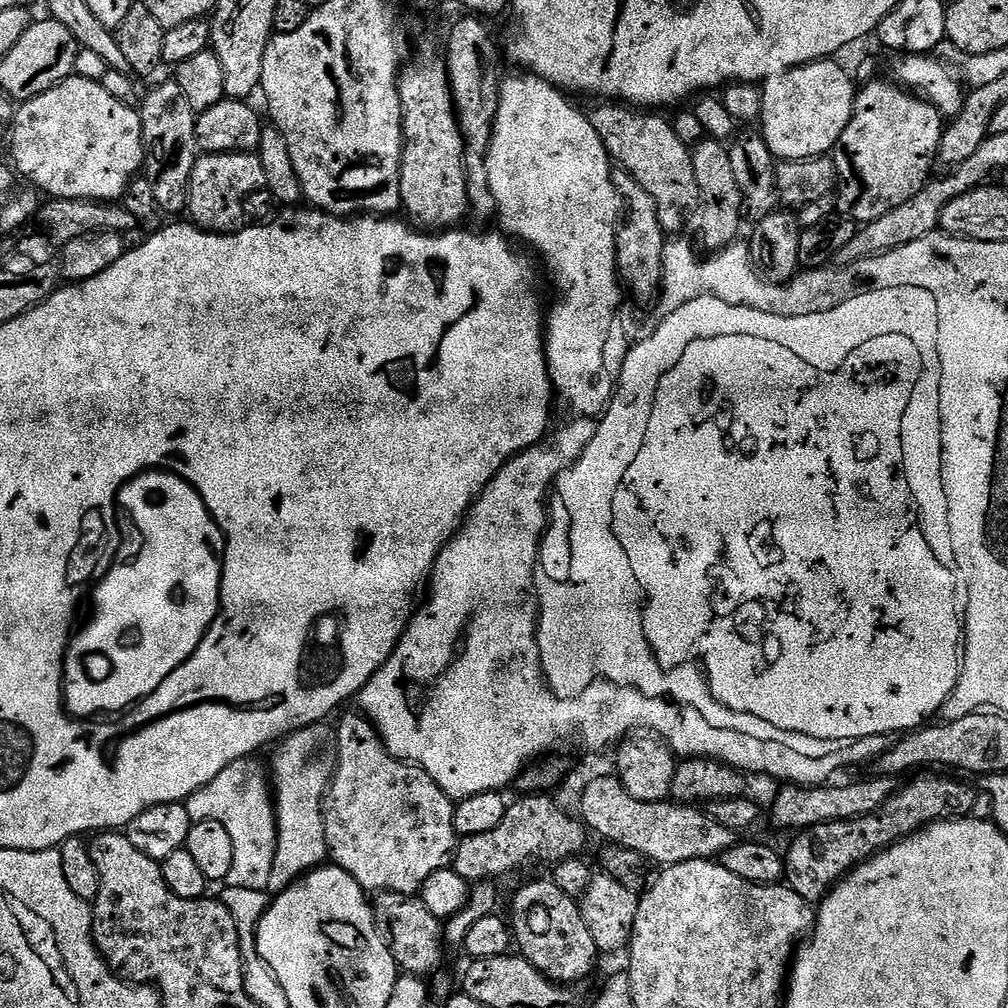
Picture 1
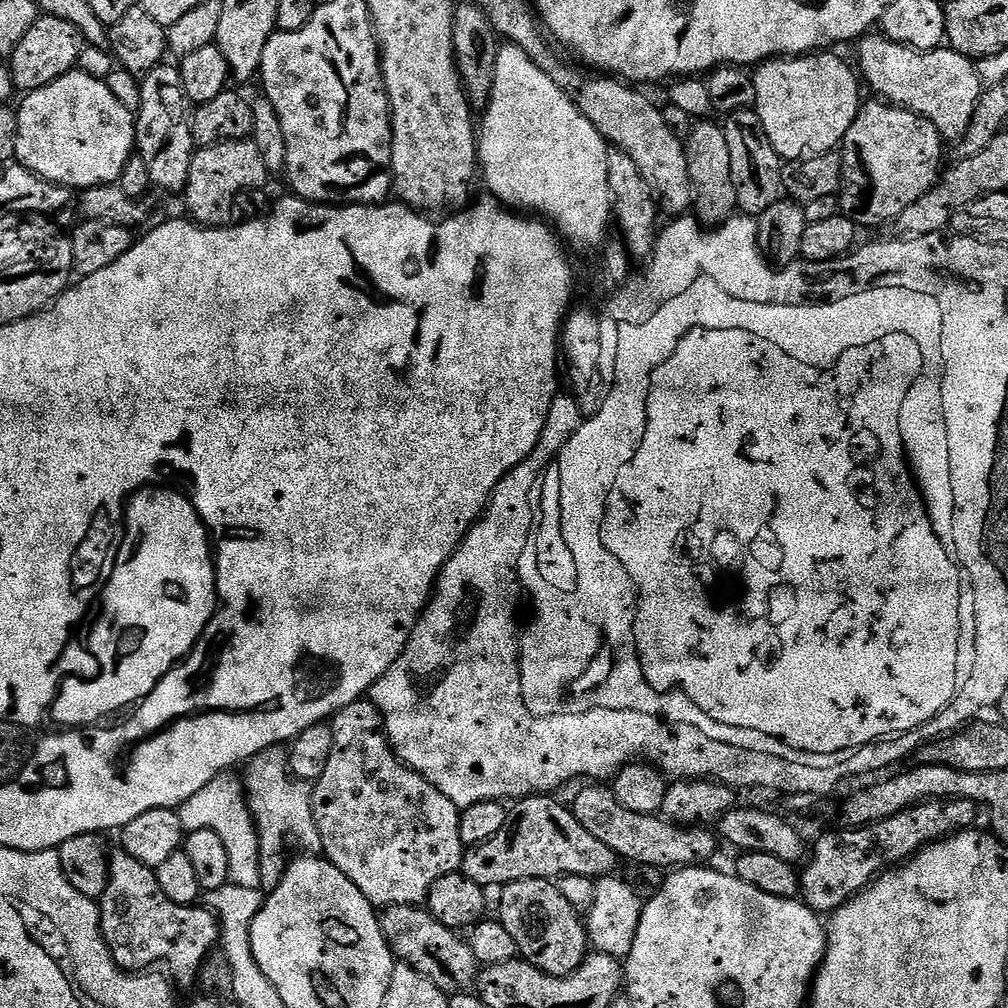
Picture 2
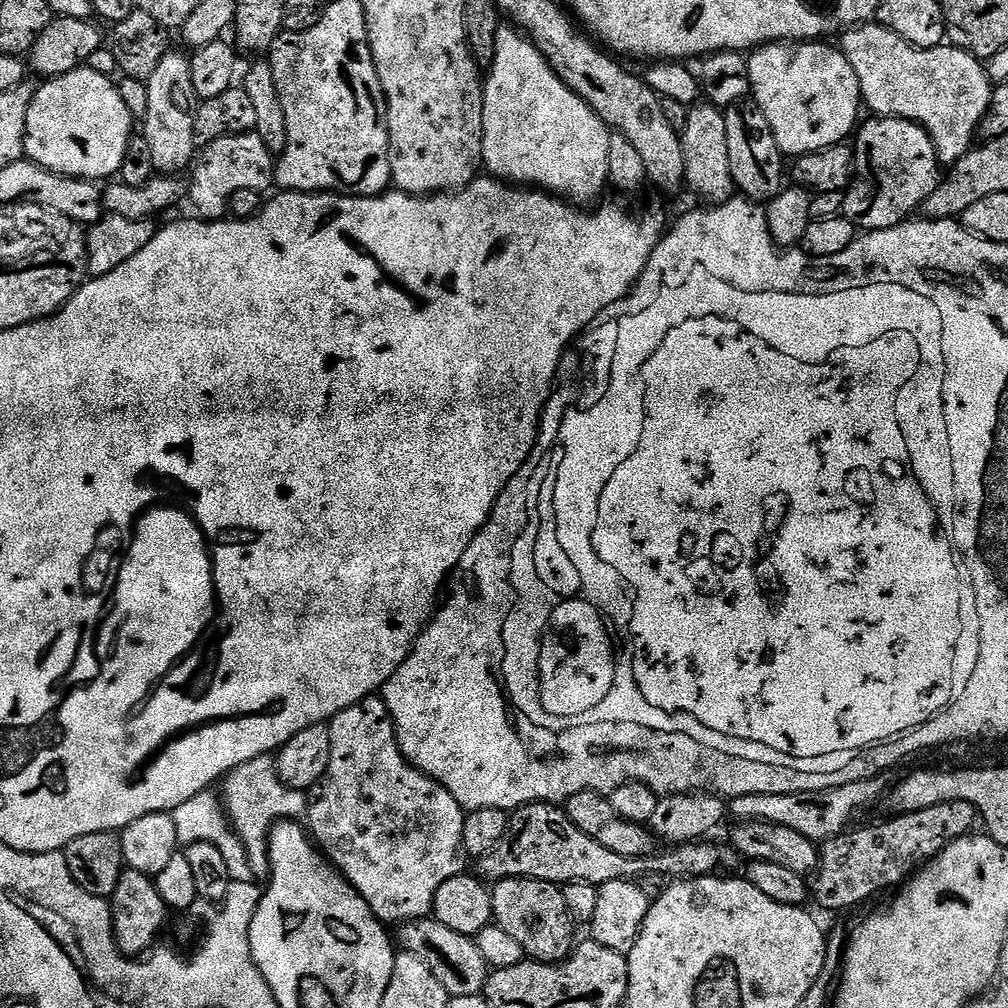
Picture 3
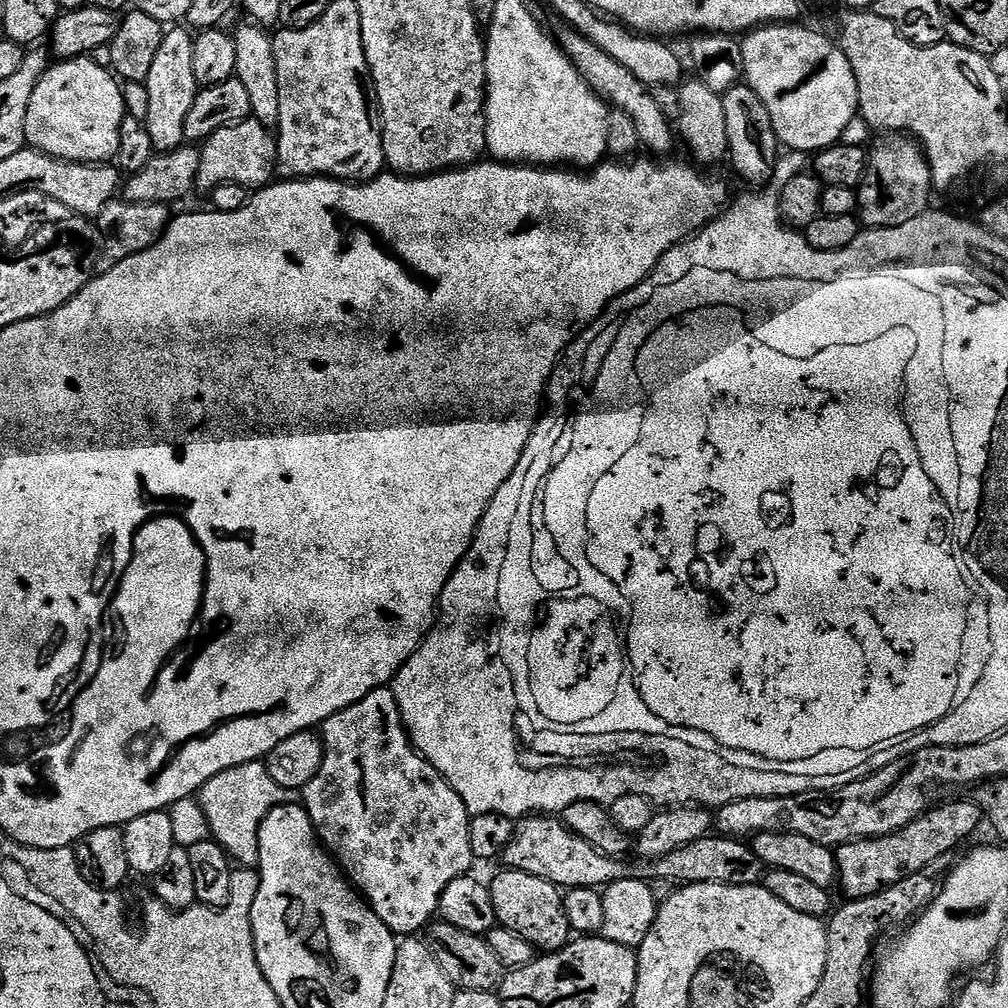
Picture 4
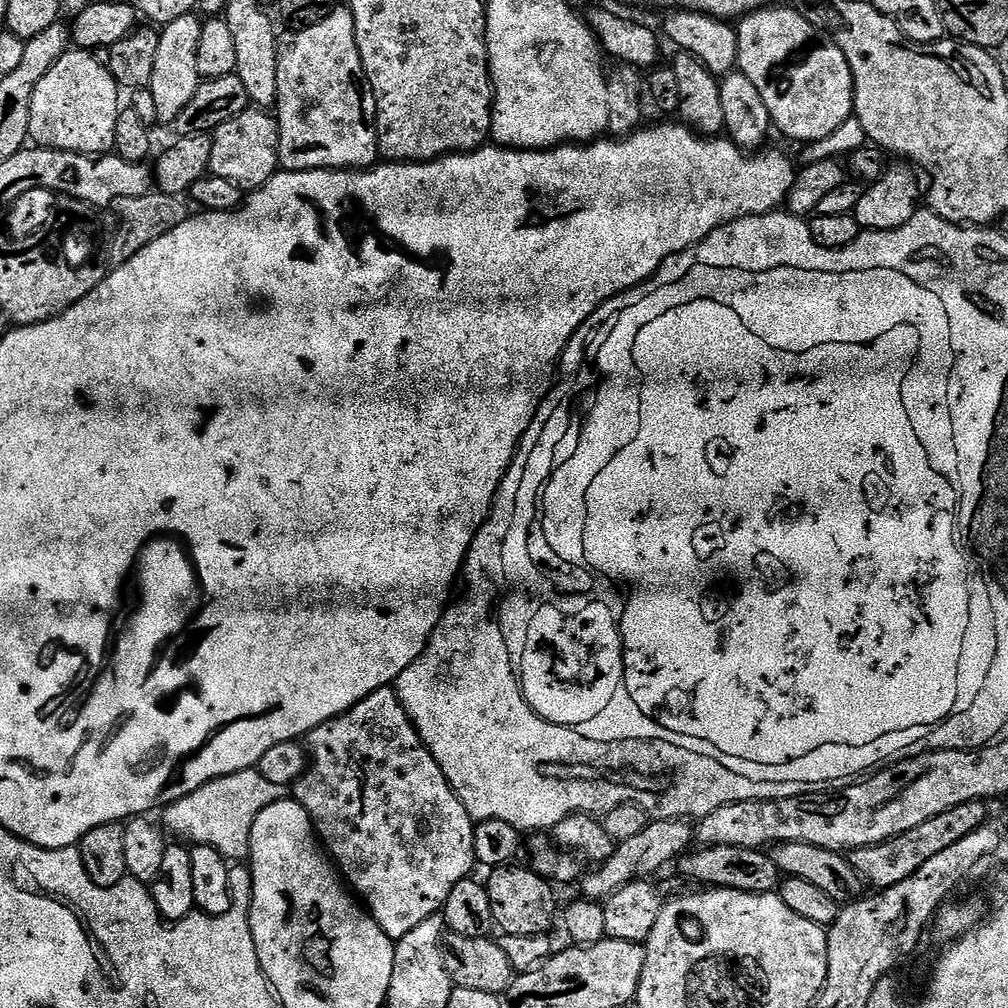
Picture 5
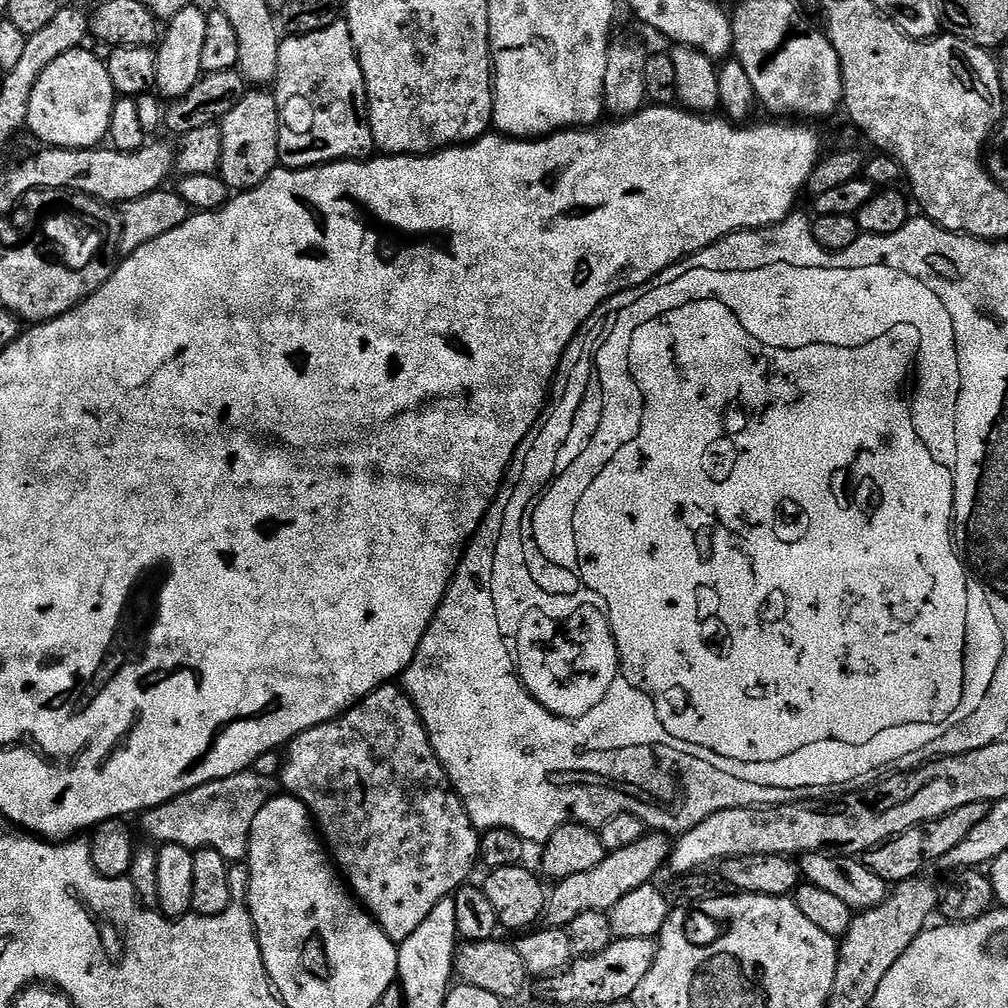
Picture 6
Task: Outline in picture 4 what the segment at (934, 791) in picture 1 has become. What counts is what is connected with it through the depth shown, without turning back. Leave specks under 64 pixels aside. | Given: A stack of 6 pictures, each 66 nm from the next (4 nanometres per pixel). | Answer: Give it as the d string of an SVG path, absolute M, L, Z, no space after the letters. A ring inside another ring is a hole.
M971 799L952 800L949 804L938 805L937 808L936 805L929 807L928 811L914 818L914 822L910 822L897 832L891 832L885 836L873 836L870 840L854 840L851 844L841 844L834 852L838 888L845 892L848 900L861 900L878 894L902 882L902 878L910 878L910 874L918 874L923 868L930 866L930 862L952 854L959 844L966 843L979 830L980 824L982 828L980 808Z

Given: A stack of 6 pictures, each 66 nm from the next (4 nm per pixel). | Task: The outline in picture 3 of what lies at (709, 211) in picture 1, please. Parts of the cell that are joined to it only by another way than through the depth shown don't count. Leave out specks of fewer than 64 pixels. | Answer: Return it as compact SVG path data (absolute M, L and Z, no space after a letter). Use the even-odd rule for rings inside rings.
M697 102L688 109L686 130L680 133L684 178L687 187L692 187L698 195L712 206L719 206L737 195L736 183L730 174L730 149L726 143L726 118L715 104Z

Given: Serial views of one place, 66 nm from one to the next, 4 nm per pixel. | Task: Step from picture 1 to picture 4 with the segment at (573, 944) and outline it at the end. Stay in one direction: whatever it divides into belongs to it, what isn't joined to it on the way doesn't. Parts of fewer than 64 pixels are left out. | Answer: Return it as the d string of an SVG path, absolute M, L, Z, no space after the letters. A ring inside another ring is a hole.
M500 870L490 880L490 891L497 925L506 930L514 930L518 938L526 938L526 942L530 942L537 953L557 952L570 943L570 929L561 889L546 882L546 878L525 872Z

